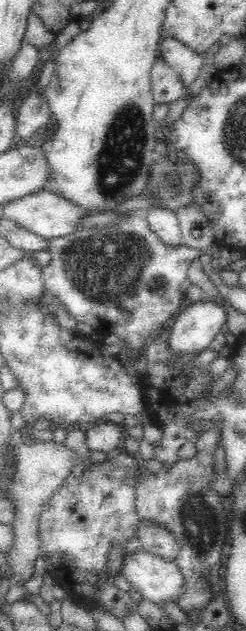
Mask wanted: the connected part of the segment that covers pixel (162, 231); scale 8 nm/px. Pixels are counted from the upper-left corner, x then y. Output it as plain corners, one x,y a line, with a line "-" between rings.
154,206
142,214
148,227
160,237
164,245
171,247
181,245
180,223
175,212

